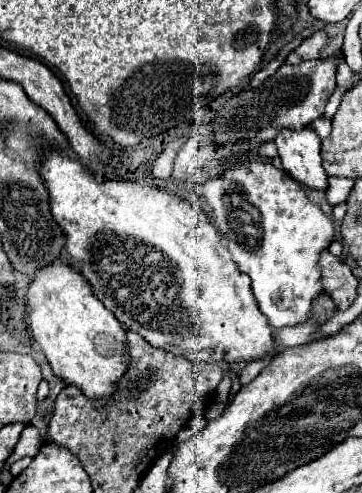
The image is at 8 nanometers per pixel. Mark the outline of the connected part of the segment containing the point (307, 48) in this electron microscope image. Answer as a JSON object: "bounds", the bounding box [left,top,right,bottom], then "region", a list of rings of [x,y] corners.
{"bounds":[286,31,326,65],"region":[[[316,31],[314,35],[306,37],[288,57],[286,57],[286,63],[288,65],[298,65],[306,59],[316,59],[320,49],[326,45],[326,33],[324,31]]]}

